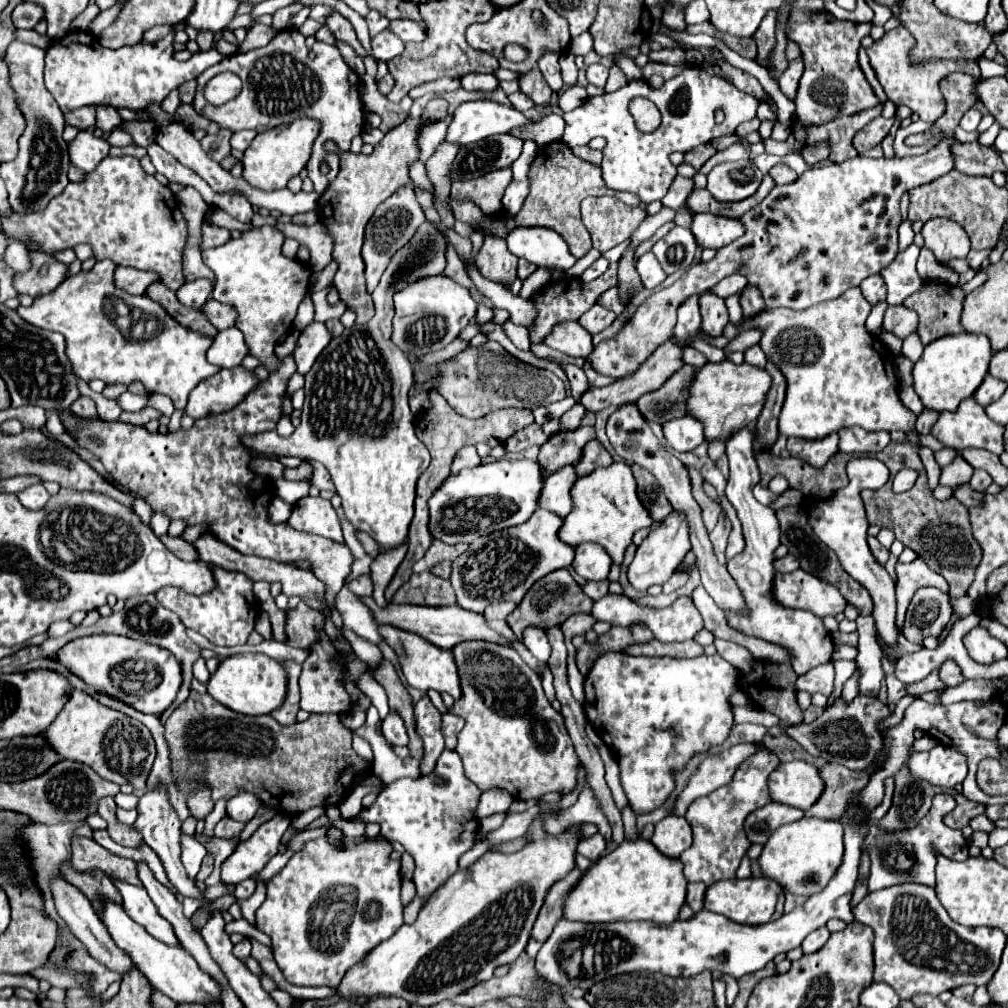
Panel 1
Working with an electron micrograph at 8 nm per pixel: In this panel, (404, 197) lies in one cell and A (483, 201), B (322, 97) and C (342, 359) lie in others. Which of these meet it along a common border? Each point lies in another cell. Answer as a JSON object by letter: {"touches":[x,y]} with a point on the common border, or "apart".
{"A":"apart","B":"apart","C":{"touches":[394,253]}}

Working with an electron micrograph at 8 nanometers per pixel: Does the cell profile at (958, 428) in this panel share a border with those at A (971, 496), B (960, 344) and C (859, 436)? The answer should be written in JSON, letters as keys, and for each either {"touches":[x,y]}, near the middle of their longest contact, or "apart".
{"A":"apart","B":{"touches":[957,408]},"C":"apart"}

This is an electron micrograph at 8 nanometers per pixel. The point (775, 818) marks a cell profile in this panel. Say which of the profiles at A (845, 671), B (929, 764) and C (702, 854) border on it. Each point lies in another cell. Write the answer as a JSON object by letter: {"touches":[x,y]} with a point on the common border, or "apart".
{"A":"apart","B":"apart","C":{"touches":[745,820]}}

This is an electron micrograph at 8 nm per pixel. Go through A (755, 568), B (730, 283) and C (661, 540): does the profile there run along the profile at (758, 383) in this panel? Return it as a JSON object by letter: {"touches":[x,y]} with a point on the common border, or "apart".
{"A":{"touches":[737,431]},"B":"apart","C":"apart"}

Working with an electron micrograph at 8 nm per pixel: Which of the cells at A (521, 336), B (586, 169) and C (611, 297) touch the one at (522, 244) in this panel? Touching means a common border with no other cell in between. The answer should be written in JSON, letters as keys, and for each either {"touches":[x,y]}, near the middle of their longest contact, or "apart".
{"A":"apart","B":{"touches":[556,232]},"C":"apart"}

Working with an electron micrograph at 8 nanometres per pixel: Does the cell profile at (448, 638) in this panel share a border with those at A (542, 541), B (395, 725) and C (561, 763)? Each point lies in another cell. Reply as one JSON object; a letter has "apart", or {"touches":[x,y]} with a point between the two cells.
{"A":{"touches":[468,609]},"B":"apart","C":{"touches":[483,641]}}

